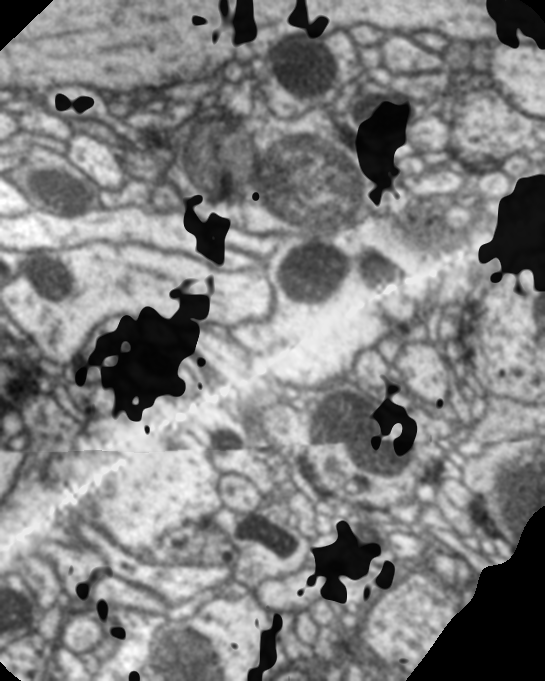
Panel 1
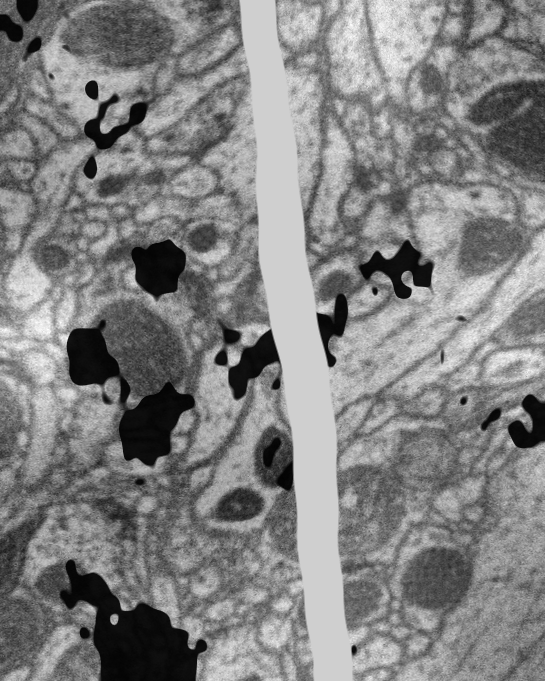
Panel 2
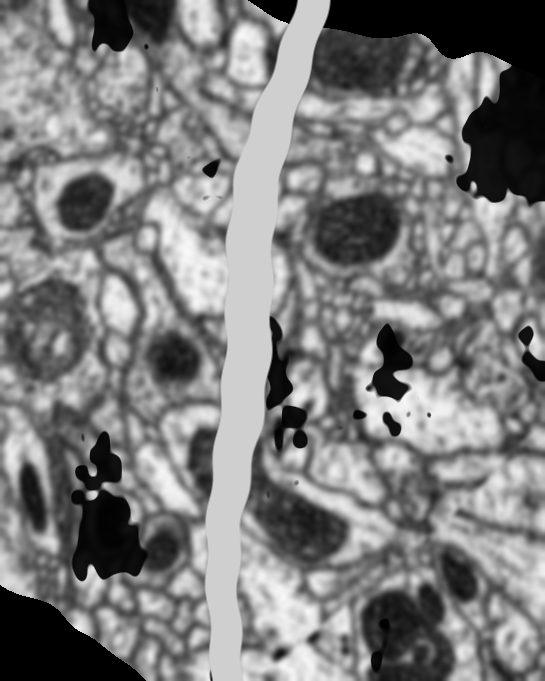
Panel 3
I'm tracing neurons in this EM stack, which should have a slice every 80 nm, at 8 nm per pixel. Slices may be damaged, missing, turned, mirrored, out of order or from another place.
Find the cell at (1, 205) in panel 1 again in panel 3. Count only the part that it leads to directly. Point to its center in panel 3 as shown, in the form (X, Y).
(183, 585)

